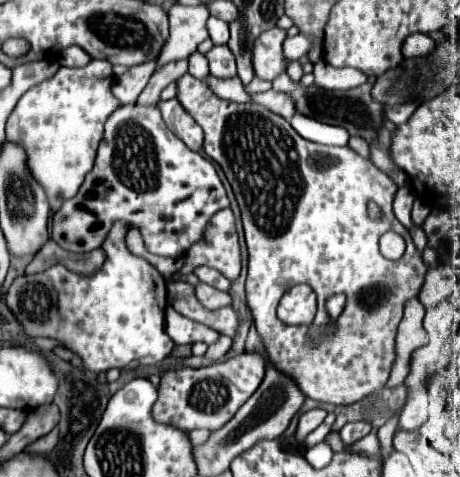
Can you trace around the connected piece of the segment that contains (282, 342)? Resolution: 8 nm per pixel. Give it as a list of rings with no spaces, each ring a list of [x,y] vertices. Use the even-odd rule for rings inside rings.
[[[184,73],[176,81],[176,99],[202,127],[204,151],[222,167],[240,205],[246,245],[250,253],[246,297],[248,307],[254,315],[256,329],[262,335],[268,359],[278,369],[294,377],[302,393],[314,401],[352,405],[366,395],[382,389],[396,361],[396,329],[404,315],[404,303],[418,297],[426,275],[426,265],[422,257],[418,257],[418,249],[414,247],[408,229],[394,217],[392,211],[392,201],[398,191],[396,183],[378,167],[374,167],[370,159],[358,155],[348,145],[332,147],[310,143],[298,137],[298,133],[294,133],[292,125],[284,117],[278,117],[276,113],[256,103],[240,105],[220,99],[212,93],[206,81],[200,81],[190,73]],[[368,201],[374,201],[382,207],[384,217],[380,221],[368,219]],[[386,231],[396,231],[406,241],[406,253],[398,261],[384,259],[378,251],[378,239]],[[300,283],[310,285],[318,295],[314,325],[328,325],[332,321],[324,307],[328,297],[336,293],[346,295],[344,311],[336,319],[336,331],[314,343],[310,343],[306,335],[306,325],[286,325],[276,317],[280,297],[290,287]]]

